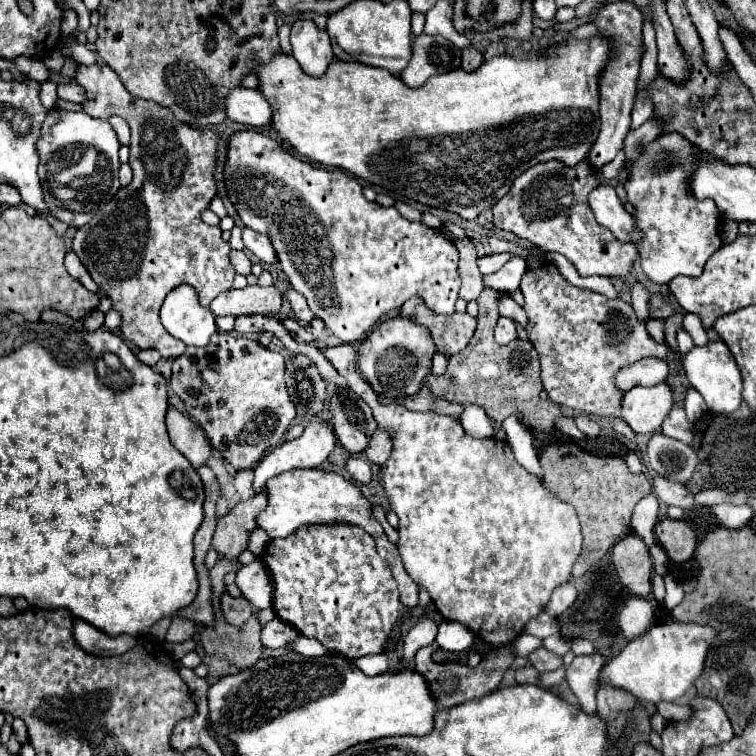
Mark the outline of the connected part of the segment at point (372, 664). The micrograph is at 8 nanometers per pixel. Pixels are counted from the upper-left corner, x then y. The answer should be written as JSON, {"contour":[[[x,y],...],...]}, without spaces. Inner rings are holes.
{"contour":[[[384,653],[372,655],[372,657],[358,657],[358,659],[352,659],[352,663],[360,671],[364,671],[366,675],[378,675],[378,673],[386,673],[388,671],[388,657]]]}

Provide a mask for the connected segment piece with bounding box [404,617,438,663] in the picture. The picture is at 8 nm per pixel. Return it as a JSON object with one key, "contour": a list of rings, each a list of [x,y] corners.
{"contour":[[[418,619],[418,623],[410,629],[410,633],[404,639],[404,661],[408,663],[414,653],[422,647],[422,645],[430,645],[435,641],[438,626],[431,619]]]}

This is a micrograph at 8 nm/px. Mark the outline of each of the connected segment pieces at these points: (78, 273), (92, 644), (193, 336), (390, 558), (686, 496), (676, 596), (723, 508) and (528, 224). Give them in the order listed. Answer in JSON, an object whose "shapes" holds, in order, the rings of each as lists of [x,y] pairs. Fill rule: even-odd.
{"shapes":[[[[68,251],[66,253],[66,259],[64,259],[64,267],[66,267],[66,271],[76,279],[76,281],[80,281],[88,291],[94,291],[94,293],[98,293],[98,285],[94,285],[94,281],[92,281],[92,277],[86,273],[86,269],[80,265],[80,259],[72,253],[72,251]]],[[[76,619],[72,625],[72,637],[74,641],[90,655],[98,655],[98,657],[112,657],[112,655],[124,655],[126,651],[130,651],[136,645],[136,639],[130,635],[122,635],[122,637],[108,637],[106,633],[102,633],[100,629],[92,627],[90,623]]],[[[178,285],[166,295],[160,321],[164,329],[184,345],[204,347],[216,333],[212,311],[200,305],[196,289],[190,285]]],[[[292,469],[278,477],[272,477],[266,483],[266,491],[268,491],[268,507],[266,507],[266,511],[260,513],[258,525],[272,539],[290,537],[304,525],[356,525],[356,527],[362,527],[368,535],[374,537],[380,559],[390,567],[390,571],[398,583],[398,589],[400,589],[400,603],[408,609],[414,609],[418,605],[418,587],[414,585],[414,581],[410,581],[410,577],[402,569],[402,561],[400,561],[396,545],[388,541],[380,523],[372,517],[370,503],[362,495],[362,491],[356,483],[340,477],[338,473],[328,473],[322,469],[300,469],[300,471]]],[[[654,477],[654,493],[666,503],[666,505],[676,505],[680,509],[690,509],[694,505],[694,493],[678,483],[670,483],[662,477]]],[[[666,575],[664,581],[666,581],[666,599],[664,599],[664,607],[666,607],[666,611],[672,611],[672,609],[684,599],[684,591],[682,591],[680,581],[676,581],[672,575]]],[[[732,503],[714,505],[712,513],[720,521],[720,525],[724,525],[728,529],[740,529],[740,527],[748,525],[754,517],[754,511],[750,505],[732,505]]],[[[588,159],[578,165],[564,165],[562,161],[538,163],[524,171],[494,205],[494,225],[530,241],[534,247],[562,253],[580,275],[626,277],[632,271],[638,249],[632,243],[618,241],[606,227],[598,225],[588,205],[588,195],[598,185],[600,175],[590,169]]]]}

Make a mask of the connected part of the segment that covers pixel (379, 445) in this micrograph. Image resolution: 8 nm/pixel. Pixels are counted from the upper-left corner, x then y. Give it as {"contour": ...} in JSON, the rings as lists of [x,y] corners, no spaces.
{"contour":[[[376,429],[374,435],[372,435],[372,439],[370,439],[370,445],[364,451],[364,455],[368,457],[370,463],[384,465],[386,457],[390,455],[390,435],[386,435],[380,429]]]}

